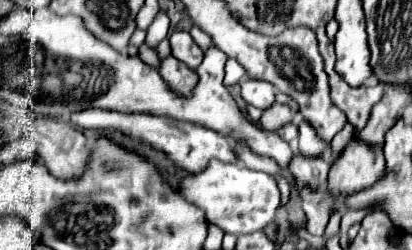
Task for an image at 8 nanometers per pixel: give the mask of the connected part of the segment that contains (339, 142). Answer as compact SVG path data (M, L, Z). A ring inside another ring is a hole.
M347 124L343 128L343 130L336 134L335 137L332 139L330 146L333 151L333 156L330 164L332 164L335 161L335 159L340 155L340 153L345 148L349 140L352 138L353 132L354 128L350 124Z

